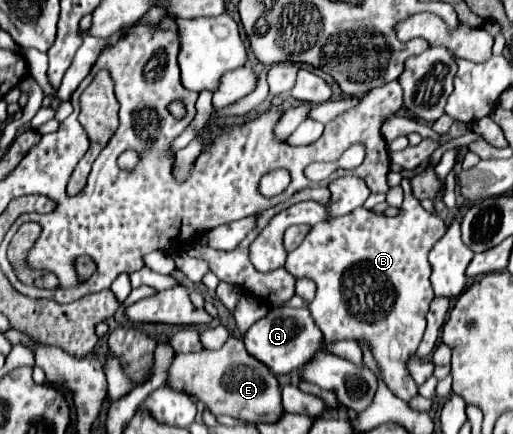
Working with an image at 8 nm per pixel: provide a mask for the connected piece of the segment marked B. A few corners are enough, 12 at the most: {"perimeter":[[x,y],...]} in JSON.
{"perimeter":[[409,178],[401,214],[319,222],[285,270],[327,342],[367,340],[389,390],[435,298],[445,234]]}

